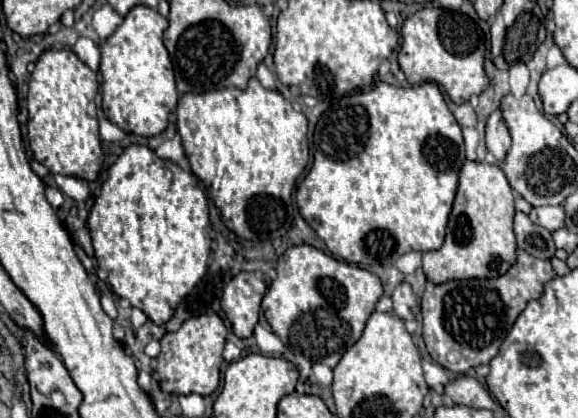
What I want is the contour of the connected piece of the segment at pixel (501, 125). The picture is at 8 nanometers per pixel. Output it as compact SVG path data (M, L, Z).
M499 108L487 120L485 142L487 142L487 150L501 162L511 146L511 138L509 138L509 128L505 126L505 120L501 118Z

